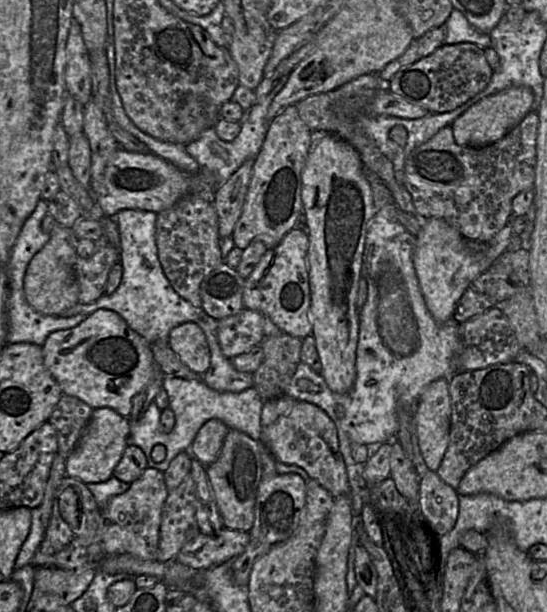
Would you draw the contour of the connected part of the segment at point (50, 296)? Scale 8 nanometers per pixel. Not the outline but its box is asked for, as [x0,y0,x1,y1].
[24,222,80,316]

